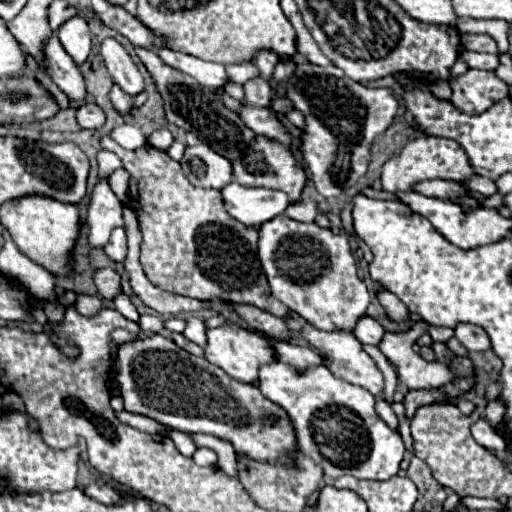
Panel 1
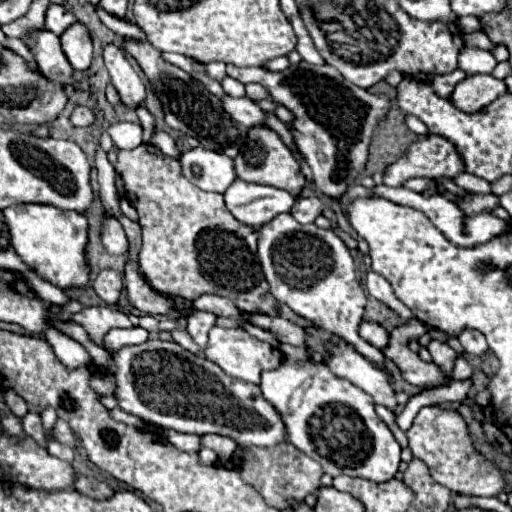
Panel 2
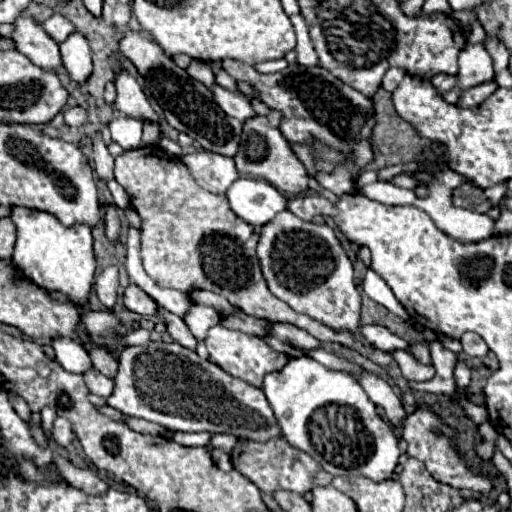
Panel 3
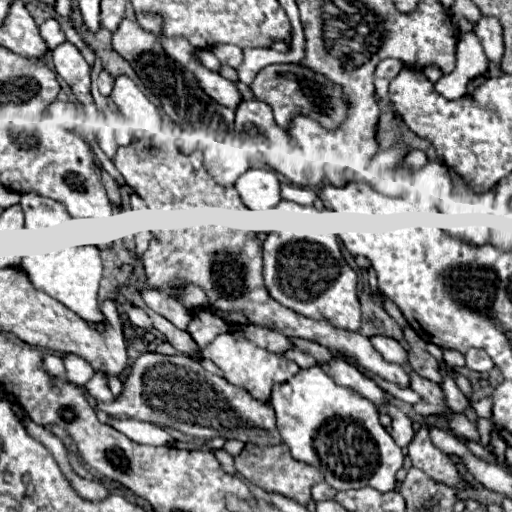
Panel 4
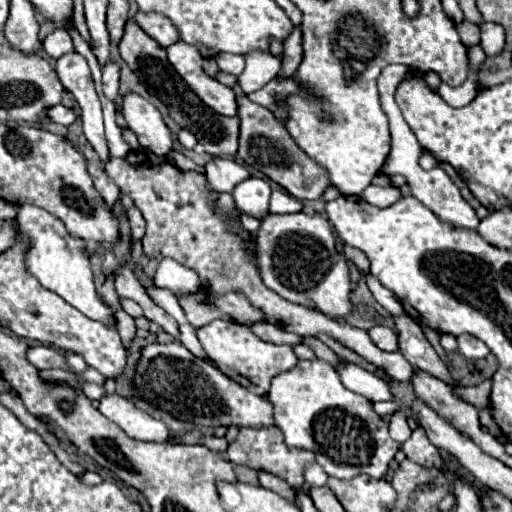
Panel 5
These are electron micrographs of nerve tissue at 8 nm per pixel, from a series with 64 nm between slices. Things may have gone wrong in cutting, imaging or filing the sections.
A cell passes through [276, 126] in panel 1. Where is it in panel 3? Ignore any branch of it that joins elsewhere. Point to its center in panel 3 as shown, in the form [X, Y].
[233, 104]

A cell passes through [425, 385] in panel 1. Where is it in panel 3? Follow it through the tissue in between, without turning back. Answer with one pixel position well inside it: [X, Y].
[415, 372]

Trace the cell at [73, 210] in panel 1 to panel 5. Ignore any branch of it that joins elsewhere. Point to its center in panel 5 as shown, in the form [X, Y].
[58, 261]

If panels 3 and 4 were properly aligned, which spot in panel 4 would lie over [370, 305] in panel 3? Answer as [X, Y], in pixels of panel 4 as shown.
[375, 314]

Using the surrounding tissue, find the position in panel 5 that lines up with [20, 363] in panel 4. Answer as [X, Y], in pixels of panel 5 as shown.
[15, 355]

